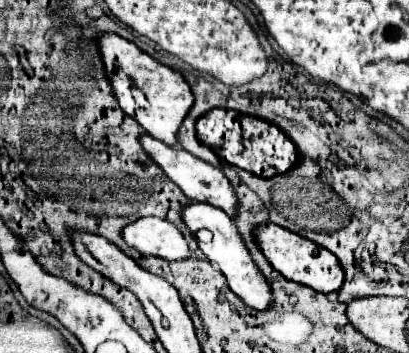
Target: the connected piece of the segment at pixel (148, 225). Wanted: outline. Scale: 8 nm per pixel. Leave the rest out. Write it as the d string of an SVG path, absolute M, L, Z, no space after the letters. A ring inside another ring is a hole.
M140 217L122 229L122 239L142 255L154 255L168 261L192 257L182 233L160 217Z

